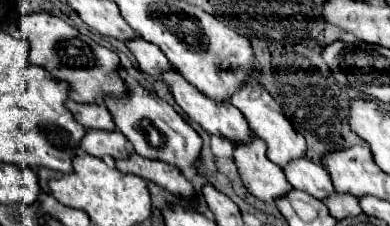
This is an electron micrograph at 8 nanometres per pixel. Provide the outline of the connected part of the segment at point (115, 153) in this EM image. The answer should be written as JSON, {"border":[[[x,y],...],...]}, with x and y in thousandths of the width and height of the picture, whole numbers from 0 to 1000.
{"border":[[[236,580],[215,597],[205,650],[241,686],[241,695],[287,695],[287,704],[323,704],[328,677],[328,615],[308,580]]]}

